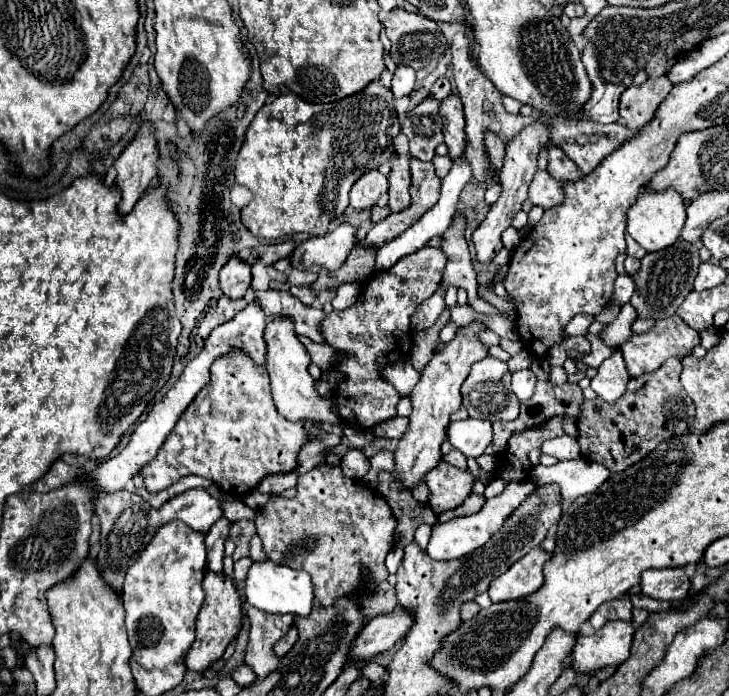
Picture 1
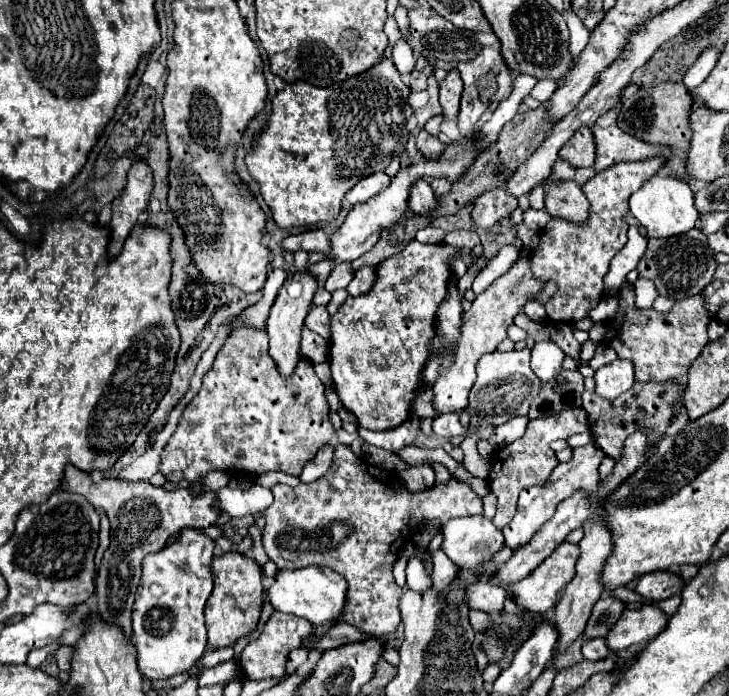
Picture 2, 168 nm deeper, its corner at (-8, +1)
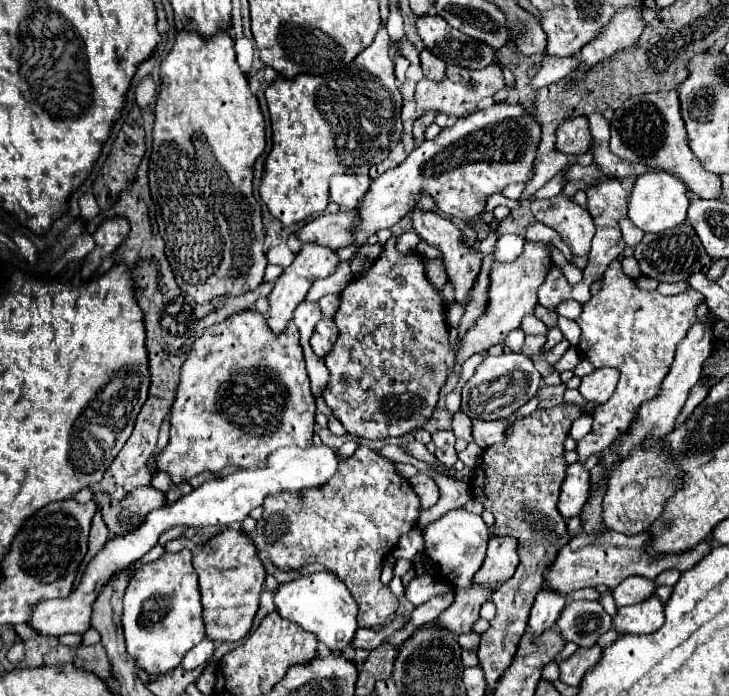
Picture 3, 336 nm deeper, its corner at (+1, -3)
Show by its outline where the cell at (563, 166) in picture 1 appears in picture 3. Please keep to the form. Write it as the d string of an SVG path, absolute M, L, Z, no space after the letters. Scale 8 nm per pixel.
M586 117L568 119L556 129L556 149L564 155L582 155L590 149L592 135Z

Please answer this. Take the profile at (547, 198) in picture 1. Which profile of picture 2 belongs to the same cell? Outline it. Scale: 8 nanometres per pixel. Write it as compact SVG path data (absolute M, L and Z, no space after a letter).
M547 181L545 209L553 219L559 217L577 225L589 219L589 201L575 181Z

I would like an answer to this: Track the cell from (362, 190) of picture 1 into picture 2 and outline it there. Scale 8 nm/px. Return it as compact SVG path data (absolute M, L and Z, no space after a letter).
M377 171L365 179L361 179L353 189L349 189L345 193L345 199L347 203L351 205L357 205L357 203L365 203L367 199L371 199L373 195L377 195L379 191L383 191L387 185L389 185L389 177L383 173L383 171Z

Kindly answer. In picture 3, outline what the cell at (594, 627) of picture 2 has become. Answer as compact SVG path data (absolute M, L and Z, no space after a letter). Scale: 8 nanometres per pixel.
M572 601L558 619L562 637L578 647L592 647L596 639L612 629L612 619L600 601Z

